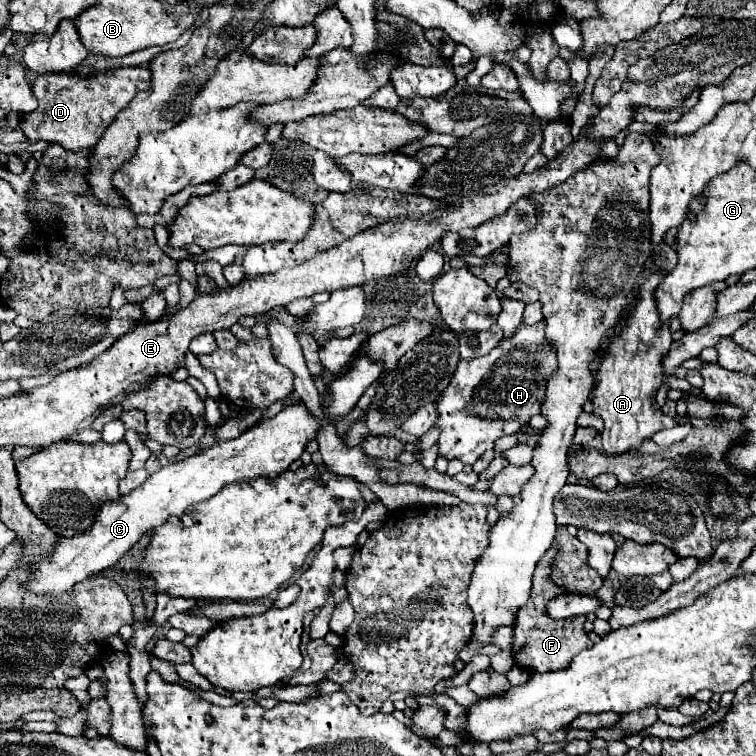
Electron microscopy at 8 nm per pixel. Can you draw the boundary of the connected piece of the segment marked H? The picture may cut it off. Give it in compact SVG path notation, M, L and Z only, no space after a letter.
M544 321L536 325L520 323L514 335L504 337L488 355L468 361L462 359L458 363L450 385L436 401L438 421L434 427L440 429L438 455L474 465L484 451L494 447L498 437L516 433L532 415L540 413L542 399L546 397L546 383L558 363L554 347L546 343L544 327Z

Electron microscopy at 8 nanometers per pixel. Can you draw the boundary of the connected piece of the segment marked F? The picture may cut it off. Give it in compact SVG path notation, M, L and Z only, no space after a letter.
M556 541L552 543L550 551L542 557L542 561L536 567L534 579L532 579L532 593L528 603L518 611L516 623L514 623L514 643L512 643L512 657L518 667L528 671L530 675L534 673L546 673L546 671L560 671L566 669L578 651L592 647L594 643L588 639L584 631L586 617L570 617L570 619L550 619L546 617L546 603L558 595L564 595L566 591L558 587L550 575L552 575L552 565L554 565L554 555L558 551Z

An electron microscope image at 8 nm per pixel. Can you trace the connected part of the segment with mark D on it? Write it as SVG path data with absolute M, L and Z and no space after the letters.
M146 65L98 71L88 77L72 73L38 75L32 85L32 91L38 99L38 107L36 111L22 115L20 131L30 143L58 143L70 151L92 149L104 135L106 127L116 119L118 109L122 109L122 105L128 105L138 91L146 91L148 87L150 71Z

